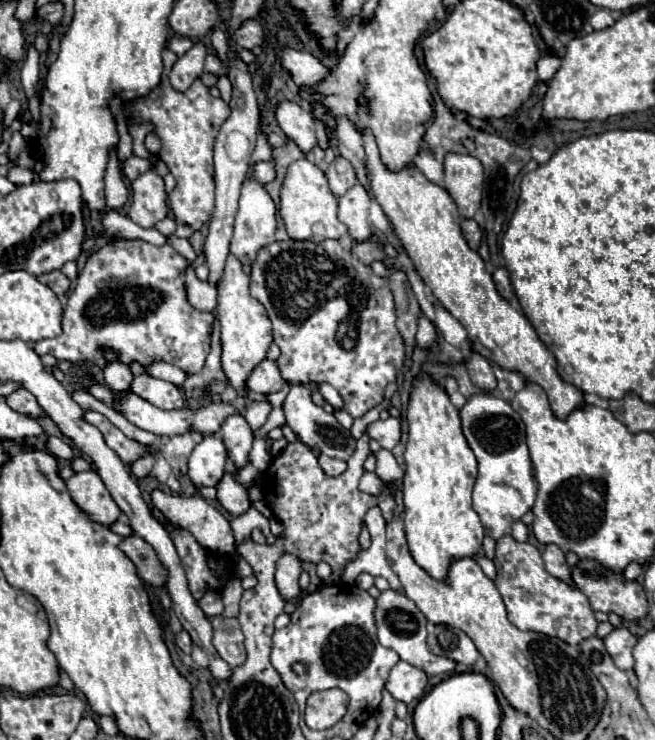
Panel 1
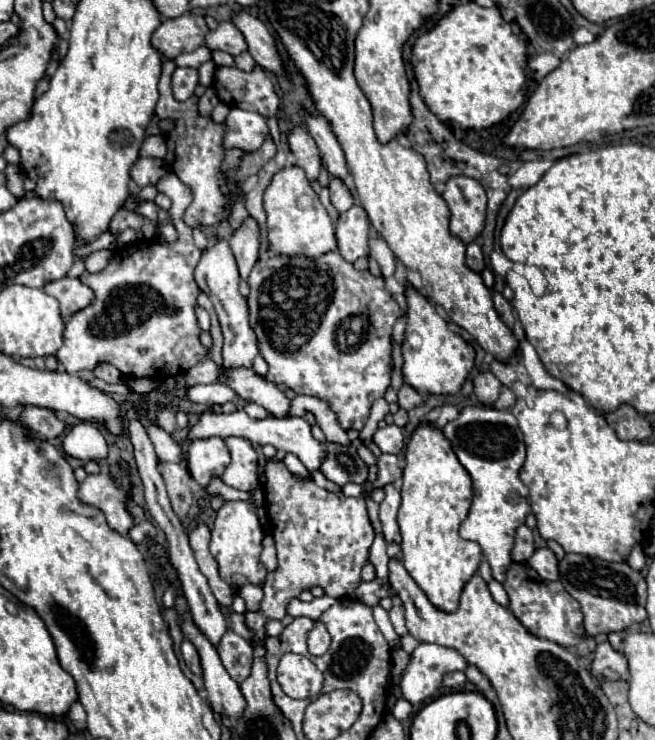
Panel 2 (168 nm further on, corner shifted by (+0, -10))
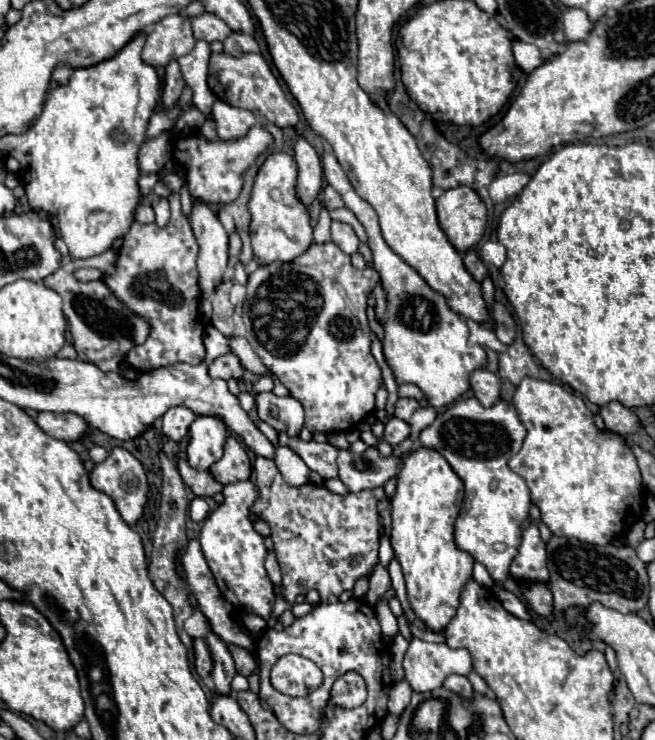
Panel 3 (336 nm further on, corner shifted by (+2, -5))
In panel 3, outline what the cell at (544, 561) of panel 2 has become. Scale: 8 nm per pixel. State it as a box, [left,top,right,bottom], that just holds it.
[511,525,547,581]

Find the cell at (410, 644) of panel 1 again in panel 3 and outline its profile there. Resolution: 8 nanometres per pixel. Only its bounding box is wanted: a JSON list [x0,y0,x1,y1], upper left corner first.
[443,675,473,699]

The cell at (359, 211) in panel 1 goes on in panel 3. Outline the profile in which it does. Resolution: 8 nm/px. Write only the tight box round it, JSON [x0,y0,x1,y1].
[331,221,359,255]

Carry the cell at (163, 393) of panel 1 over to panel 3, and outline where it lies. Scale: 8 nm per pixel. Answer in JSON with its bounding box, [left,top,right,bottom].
[161,407,195,441]

